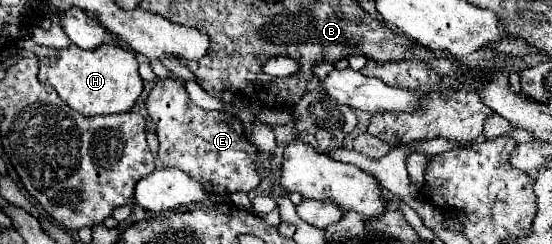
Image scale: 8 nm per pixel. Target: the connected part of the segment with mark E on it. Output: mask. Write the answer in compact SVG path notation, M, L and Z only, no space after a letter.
M176 79L154 81L154 87L146 99L146 111L156 125L156 135L160 141L158 159L164 167L184 171L210 195L228 195L236 191L250 193L258 187L258 149L246 139L242 123L232 113L200 109L192 103L184 83Z

